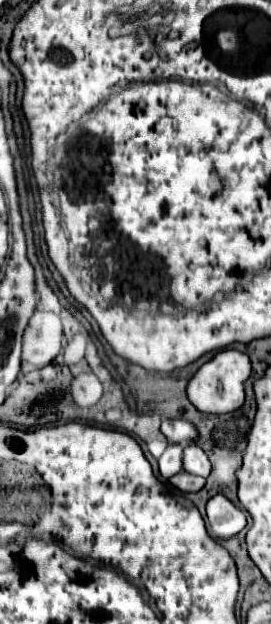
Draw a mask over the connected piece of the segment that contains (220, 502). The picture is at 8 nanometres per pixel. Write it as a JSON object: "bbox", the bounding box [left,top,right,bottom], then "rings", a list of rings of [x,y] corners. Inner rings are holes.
{"bbox":[207,495,245,539],"rings":[[[215,495],[207,501],[207,519],[211,531],[219,539],[229,539],[245,527],[245,515],[227,497]]]}

